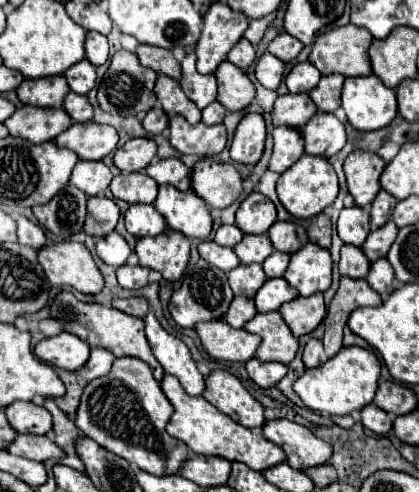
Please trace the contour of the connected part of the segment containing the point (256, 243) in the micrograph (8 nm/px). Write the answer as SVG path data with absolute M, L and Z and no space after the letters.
M260 234L260 236L244 236L242 242L234 248L234 252L238 254L242 264L252 264L252 262L264 262L272 252L272 244L268 234Z

